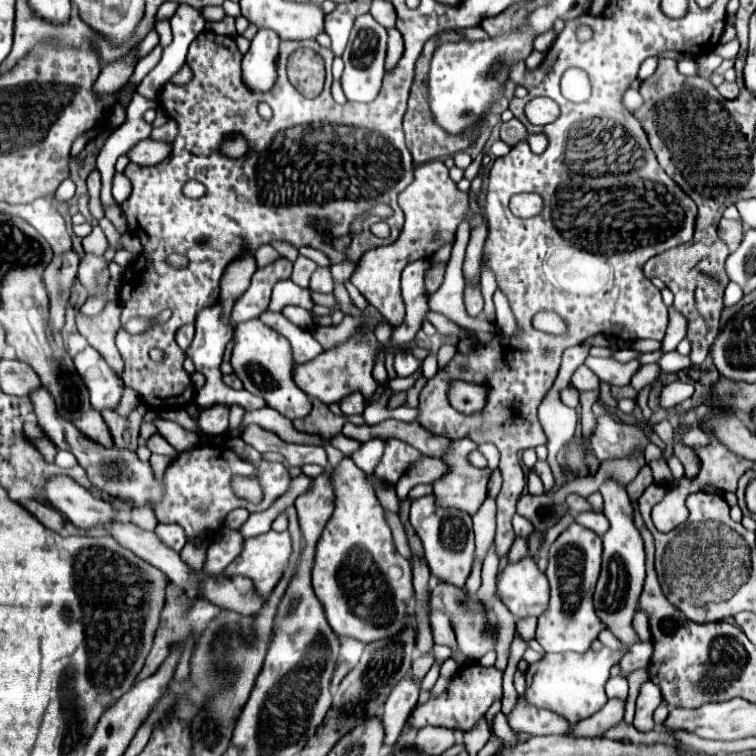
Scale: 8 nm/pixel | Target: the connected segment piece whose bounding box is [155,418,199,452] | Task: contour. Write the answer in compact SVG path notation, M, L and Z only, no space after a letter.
M155 420L155 426L159 430L161 436L165 436L165 440L177 450L177 452L185 452L185 450L191 450L191 448L197 448L199 446L199 438L197 434L189 432L189 430L183 430L179 424L171 422L171 420Z

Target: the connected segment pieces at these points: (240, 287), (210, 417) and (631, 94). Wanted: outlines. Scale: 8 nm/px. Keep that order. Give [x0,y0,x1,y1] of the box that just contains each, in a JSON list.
[[221,256,257,320],[199,404,229,434],[623,90,641,110]]

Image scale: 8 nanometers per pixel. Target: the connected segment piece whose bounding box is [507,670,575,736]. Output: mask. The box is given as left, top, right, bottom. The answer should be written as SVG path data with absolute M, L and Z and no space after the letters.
M517 670L515 674L515 688L517 688L517 704L507 716L507 722L513 732L523 732L529 736L543 736L553 734L571 734L573 732L573 722L565 720L563 716L543 710L537 706L531 706L525 700L525 674Z

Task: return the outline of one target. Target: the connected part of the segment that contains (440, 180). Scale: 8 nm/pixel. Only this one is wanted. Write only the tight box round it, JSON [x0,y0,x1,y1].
[351,160,467,326]

